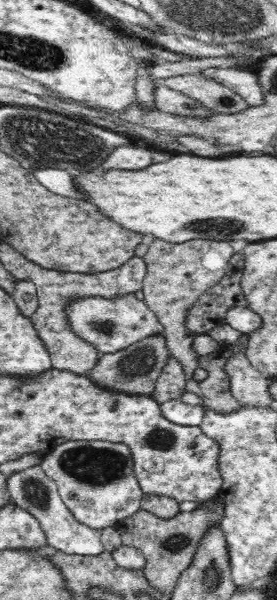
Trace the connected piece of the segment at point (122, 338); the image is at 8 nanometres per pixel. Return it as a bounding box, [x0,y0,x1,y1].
[67,294,166,353]

